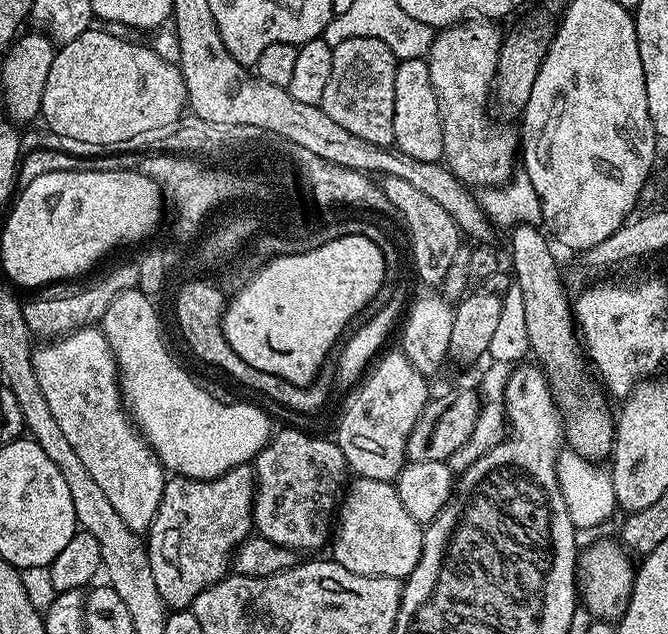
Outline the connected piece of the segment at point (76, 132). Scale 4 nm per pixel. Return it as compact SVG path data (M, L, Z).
M93 26L87 32L78 34L74 42L59 45L54 62L50 62L50 74L46 77L46 90L42 90L40 116L45 120L47 131L54 134L66 134L66 138L75 138L85 146L97 144L97 149L111 149L126 138L149 130L158 130L161 126L170 126L170 122L185 115L188 95L179 67L163 60L152 48L144 44L131 44L112 32L99 32Z

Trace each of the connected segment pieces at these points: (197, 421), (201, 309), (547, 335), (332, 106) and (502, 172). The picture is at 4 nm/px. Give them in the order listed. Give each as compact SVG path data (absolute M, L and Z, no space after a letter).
M139 287L117 294L102 319L102 331L110 342L110 350L116 359L116 371L120 382L120 395L125 409L141 436L148 441L160 463L169 473L194 478L213 480L229 472L234 466L255 461L256 456L267 446L274 427L268 416L252 404L223 404L211 396L198 381L168 353L164 336L160 333L160 316L152 300Z
M190 284L184 288L180 296L179 314L174 316L174 322L192 350L193 354L206 364L210 364L222 371L230 374L236 381L242 385L270 398L280 406L284 406L294 412L310 414L320 409L326 402L330 392L335 389L337 372L340 366L340 354L342 354L342 344L336 343L330 351L327 352L326 358L323 359L319 373L309 385L299 385L288 383L282 377L274 374L268 374L264 370L257 370L248 362L239 358L234 353L233 348L225 338L223 327L224 311L220 309L220 296L208 286L202 284Z
M535 223L517 224L510 234L512 272L516 275L514 283L522 288L530 352L533 357L537 356L535 359L539 367L543 368L548 377L552 395L566 421L567 447L587 460L603 461L603 456L605 459L611 453L614 443L614 416L608 413L604 405L606 396L601 385L593 377L592 381L590 377L584 376L586 360L582 355L582 340L578 335L574 304L570 296L568 300L569 289L562 279L562 268L560 270L556 265L553 245Z
M346 38L332 50L332 57L334 66L330 66L330 79L319 104L321 110L330 114L338 126L350 130L350 134L366 142L374 142L379 148L389 147L394 141L394 74L398 63L390 46L386 46L386 42L378 42L378 38Z
M469 18L459 24L453 24L450 28L439 29L433 35L432 45L426 57L428 62L428 69L430 70L430 82L434 86L434 94L438 98L438 110L442 118L442 136L444 138L444 155L443 159L446 161L448 169L467 186L489 186L502 185L511 181L514 173L518 168L518 132L515 127L503 128L500 124L492 124L492 120L488 117L488 104L490 108L490 101L493 99L492 83L496 80L496 67L498 66L500 46L502 43L502 32L499 32L497 25L493 21L485 20L483 18Z

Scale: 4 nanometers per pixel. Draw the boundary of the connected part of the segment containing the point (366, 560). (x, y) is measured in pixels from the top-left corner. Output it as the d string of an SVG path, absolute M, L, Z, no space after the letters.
M357 477L349 483L337 509L330 546L336 564L366 577L404 580L420 561L423 542L423 527L406 513L393 483L364 477Z

